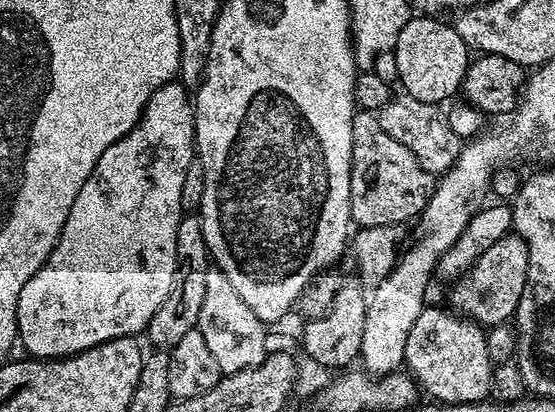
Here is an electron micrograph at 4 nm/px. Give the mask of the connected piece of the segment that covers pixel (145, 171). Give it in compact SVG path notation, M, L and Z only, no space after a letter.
M173 79L168 84L158 87L154 95L145 103L144 110L140 116L140 122L131 129L126 136L118 139L106 151L102 151L102 159L94 167L94 171L82 183L82 191L78 191L78 199L74 199L74 207L70 207L70 215L66 215L66 223L60 232L60 238L52 249L52 254L46 259L46 263L22 287L18 295L18 307L16 308L16 332L19 344L24 344L24 349L29 358L32 359L59 359L61 357L72 357L75 353L86 351L90 347L98 347L110 339L119 337L136 337L143 334L148 328L150 319L154 319L154 311L162 307L166 295L170 295L172 286L176 284L176 236L182 210L182 183L186 179L186 171L194 160L196 147L196 110L193 98L189 90L179 80Z

